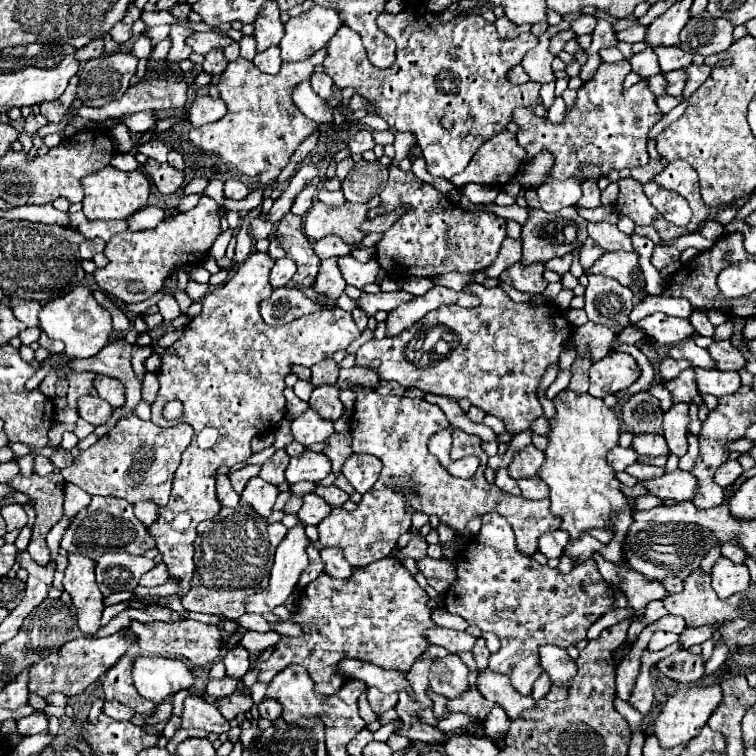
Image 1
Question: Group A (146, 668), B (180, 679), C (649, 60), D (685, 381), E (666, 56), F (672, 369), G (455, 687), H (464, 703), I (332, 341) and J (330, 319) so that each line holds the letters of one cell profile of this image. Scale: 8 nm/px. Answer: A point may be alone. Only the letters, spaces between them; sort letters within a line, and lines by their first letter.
A B
C
D
E
F
G
H
I J

